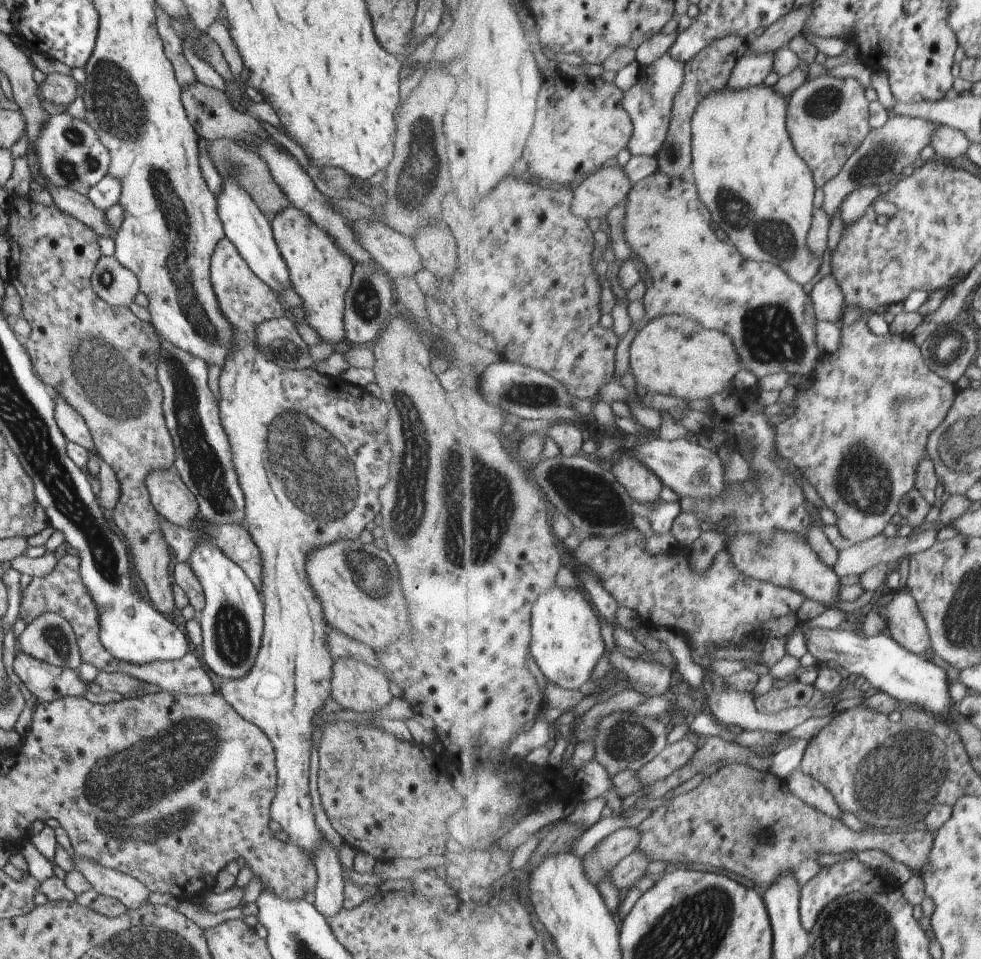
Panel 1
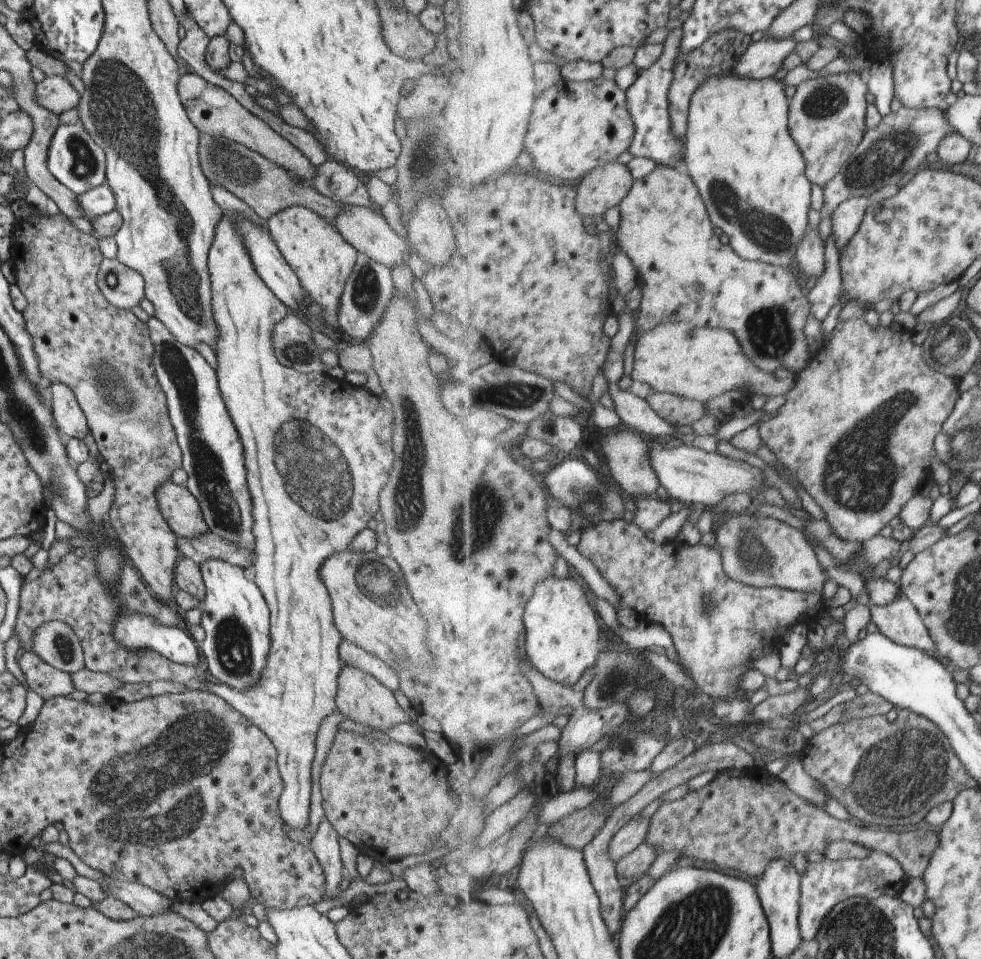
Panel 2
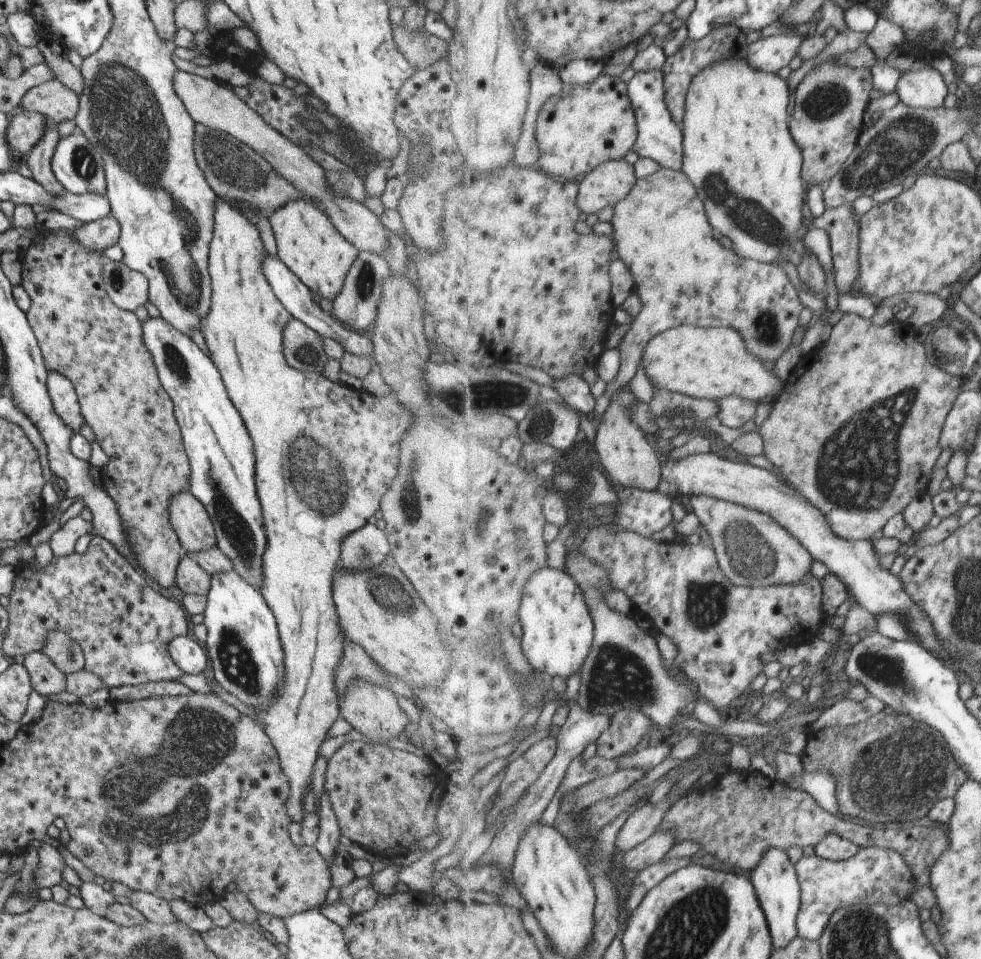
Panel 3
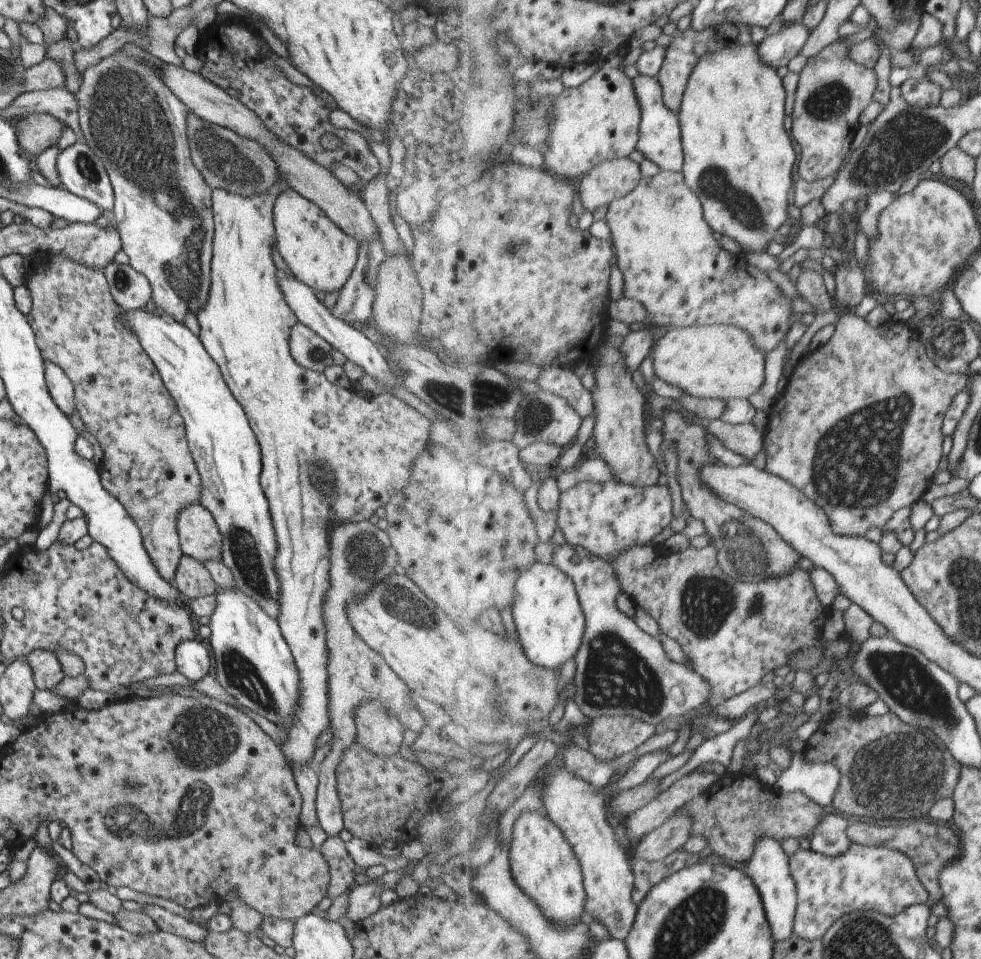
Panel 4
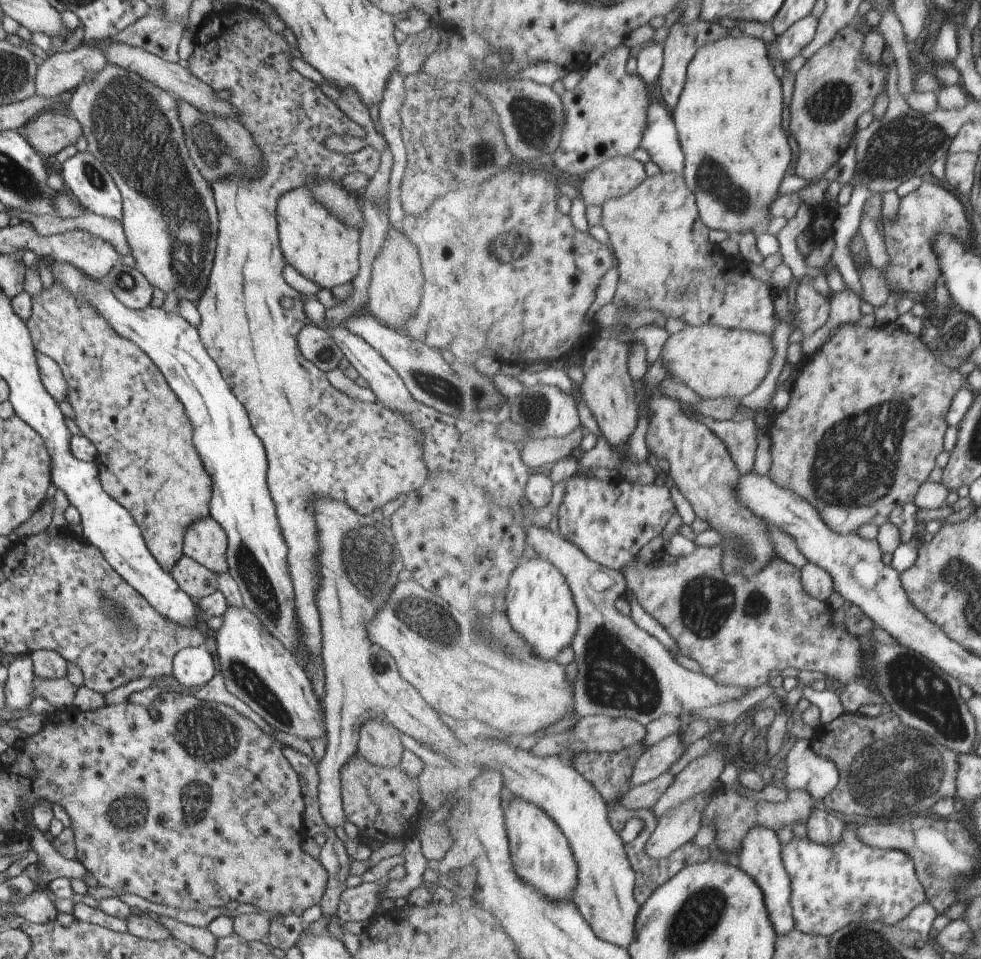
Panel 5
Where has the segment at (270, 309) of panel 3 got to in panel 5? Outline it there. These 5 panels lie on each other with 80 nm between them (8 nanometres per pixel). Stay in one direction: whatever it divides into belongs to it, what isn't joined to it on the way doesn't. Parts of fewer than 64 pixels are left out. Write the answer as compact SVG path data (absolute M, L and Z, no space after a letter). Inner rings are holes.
M215 7L195 30L193 42L193 51L186 59L187 72L213 91L221 89L229 92L228 103L238 113L236 120L250 134L262 159L261 174L258 177L248 181L239 171L214 180L210 185L218 214L217 244L207 286L195 302L200 316L195 329L229 390L247 410L255 436L265 446L269 462L267 488L271 492L277 522L287 545L288 575L292 582L295 618L300 630L302 654L297 658L307 672L320 702L324 693L324 670L320 657L320 624L314 603L314 590L319 584L318 568L314 566L314 558L318 553L318 536L313 528L314 516L307 502L309 498L312 501L315 497L329 497L343 501L344 505L357 514L370 515L389 500L421 488L427 470L422 461L420 431L416 427L377 401L353 401L331 387L325 379L325 373L302 357L296 336L306 324L306 314L300 292L287 285L281 275L286 262L279 246L276 202L284 192L297 187L309 187L316 181L327 180L341 186L341 178L349 172L361 172L371 178L380 165L380 154L369 146L347 154L329 151L323 146L323 140L331 134L363 139L366 132L321 93L317 84L299 76L289 66L291 54L283 36L273 32L261 18L251 16L249 10ZM283 296L293 300L293 307L289 310L284 310L279 304Z

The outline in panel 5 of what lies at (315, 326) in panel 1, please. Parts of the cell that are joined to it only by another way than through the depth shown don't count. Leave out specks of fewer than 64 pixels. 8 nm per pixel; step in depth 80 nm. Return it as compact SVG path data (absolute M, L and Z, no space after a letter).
M297 187L276 202L276 225L281 254L286 264L320 288L335 288L358 273L360 231L347 226L312 197L312 190Z

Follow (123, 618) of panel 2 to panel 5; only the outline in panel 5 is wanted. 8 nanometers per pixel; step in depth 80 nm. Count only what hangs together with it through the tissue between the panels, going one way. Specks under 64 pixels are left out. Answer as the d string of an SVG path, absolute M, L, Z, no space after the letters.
M204 646L185 647L175 653L171 675L177 683L197 690L213 678L213 668L213 658Z

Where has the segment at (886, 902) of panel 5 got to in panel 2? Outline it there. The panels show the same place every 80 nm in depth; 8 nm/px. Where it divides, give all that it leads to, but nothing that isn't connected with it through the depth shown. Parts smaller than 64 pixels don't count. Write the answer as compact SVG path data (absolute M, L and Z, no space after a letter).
M878 850L871 851L870 855L864 859L809 861L801 876L802 897L798 921L802 937L808 941L818 937L827 916L840 902L857 897L871 900L883 895L898 897L909 882L909 875L899 859Z

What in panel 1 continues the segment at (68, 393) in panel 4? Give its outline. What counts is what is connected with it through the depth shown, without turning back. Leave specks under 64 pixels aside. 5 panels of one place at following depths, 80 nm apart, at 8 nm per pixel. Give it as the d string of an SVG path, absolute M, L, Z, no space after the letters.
M52 392L54 400L54 419L67 441L81 445L87 452L94 451L92 438L79 412L75 410L57 392Z

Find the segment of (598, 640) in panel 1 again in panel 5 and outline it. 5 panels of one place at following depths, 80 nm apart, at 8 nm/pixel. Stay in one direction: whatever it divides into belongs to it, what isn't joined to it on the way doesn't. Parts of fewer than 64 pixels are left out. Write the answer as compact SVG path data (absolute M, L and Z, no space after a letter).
M538 556L524 559L519 564L518 568L511 573L506 603L508 606L506 610L507 619L515 627L515 630L531 644L536 656L554 661L553 658L557 658L557 654L563 648L573 646L580 625L578 606L566 576L549 559Z

